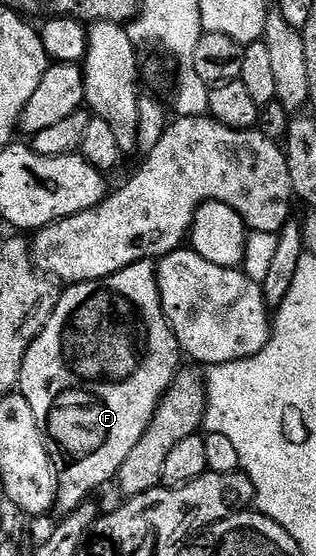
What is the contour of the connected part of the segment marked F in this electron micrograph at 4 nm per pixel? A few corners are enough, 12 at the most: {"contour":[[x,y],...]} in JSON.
{"contour":[[157,268],[62,289],[18,386],[56,513],[116,479],[181,368]]}

